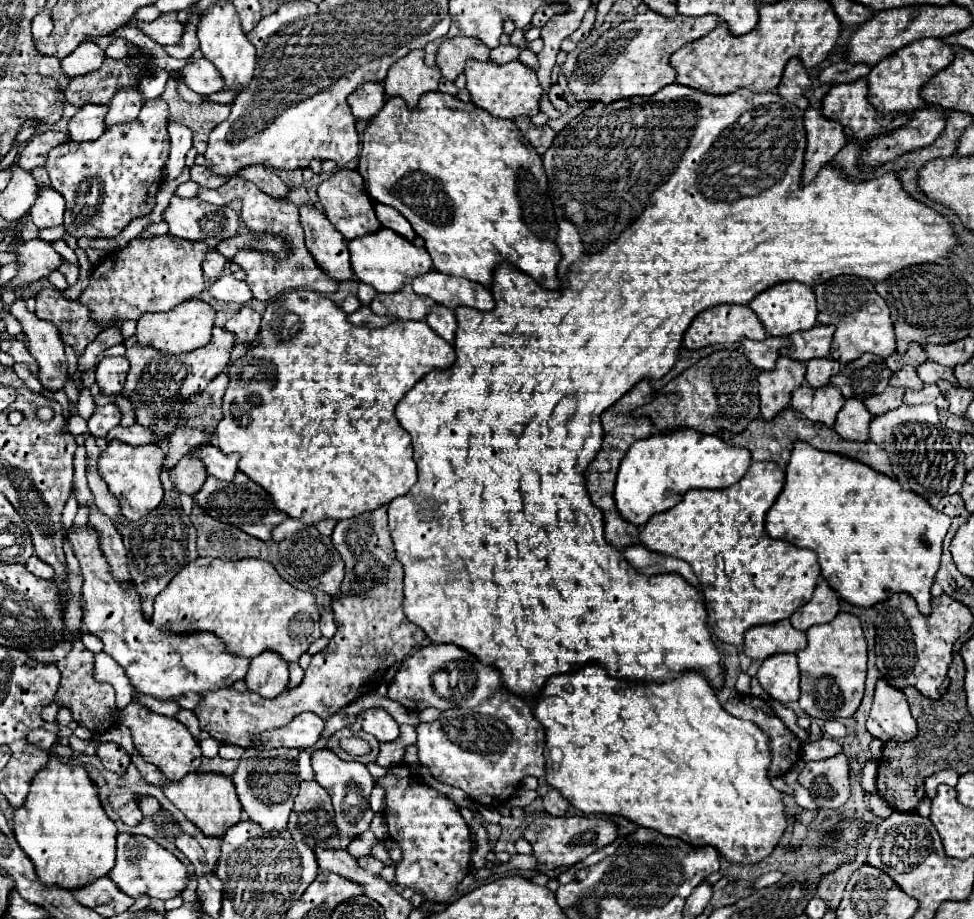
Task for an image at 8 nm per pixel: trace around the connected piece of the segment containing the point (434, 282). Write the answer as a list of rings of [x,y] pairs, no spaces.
[[[432,271],[424,273],[424,277],[416,277],[412,285],[416,295],[430,297],[432,301],[448,309],[458,307],[472,307],[478,311],[494,309],[494,297],[490,289],[484,289],[484,285],[476,285],[472,281],[464,281],[462,277],[448,277],[440,271]]]

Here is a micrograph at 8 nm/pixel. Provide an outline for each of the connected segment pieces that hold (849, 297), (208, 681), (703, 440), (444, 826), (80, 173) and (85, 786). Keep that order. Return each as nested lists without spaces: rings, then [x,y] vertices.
[[[840,275],[826,283],[814,287],[818,301],[818,323],[834,325],[836,333],[832,339],[830,357],[840,363],[852,363],[862,353],[872,353],[882,359],[896,351],[894,327],[890,321],[890,311],[884,299],[874,291],[874,283],[856,275]]]
[[[86,525],[80,531],[74,531],[74,527],[70,527],[68,539],[74,547],[84,575],[82,623],[104,643],[104,653],[108,653],[118,665],[124,667],[136,691],[148,693],[162,701],[172,701],[188,691],[204,693],[228,685],[232,687],[236,681],[242,681],[246,677],[250,659],[226,653],[228,649],[220,637],[212,633],[170,635],[146,621],[140,613],[140,595],[136,593],[136,585],[130,583],[128,589],[122,589],[120,583],[112,577],[110,565],[100,549],[98,531],[94,527]]]
[[[676,429],[666,435],[654,435],[636,441],[620,463],[614,501],[620,515],[644,527],[656,513],[664,513],[682,501],[692,489],[726,489],[740,481],[748,471],[752,457],[746,449],[730,447],[718,435],[700,435],[692,429]]]
[[[394,765],[388,775],[376,781],[386,789],[384,817],[390,837],[400,845],[402,859],[396,863],[396,883],[412,887],[430,903],[448,903],[456,885],[470,871],[472,833],[458,813],[458,807],[436,789],[410,779],[406,765]]]
[[[156,97],[144,103],[134,121],[112,125],[100,139],[88,143],[70,141],[48,153],[46,169],[52,189],[66,199],[64,229],[68,235],[76,239],[114,239],[132,219],[152,213],[170,153],[166,125],[168,105],[162,97]]]
[[[50,757],[48,765],[32,781],[32,787],[24,805],[14,809],[16,841],[34,863],[40,883],[44,883],[46,887],[62,887],[62,889],[74,891],[74,889],[90,885],[98,877],[108,875],[114,867],[114,857],[116,857],[116,833],[118,833],[116,825],[104,813],[96,793],[96,785],[88,779],[86,769],[76,765],[66,765],[56,757]]]

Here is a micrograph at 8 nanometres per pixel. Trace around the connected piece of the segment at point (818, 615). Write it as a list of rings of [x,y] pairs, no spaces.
[[[820,581],[814,589],[812,599],[790,617],[790,623],[798,631],[808,631],[812,625],[832,621],[838,611],[838,595],[828,587],[826,581]]]

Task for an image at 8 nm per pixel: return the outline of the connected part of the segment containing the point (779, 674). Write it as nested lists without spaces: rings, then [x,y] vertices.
[[[772,655],[768,657],[760,671],[758,681],[762,689],[780,703],[792,703],[800,697],[800,671],[796,655]]]

